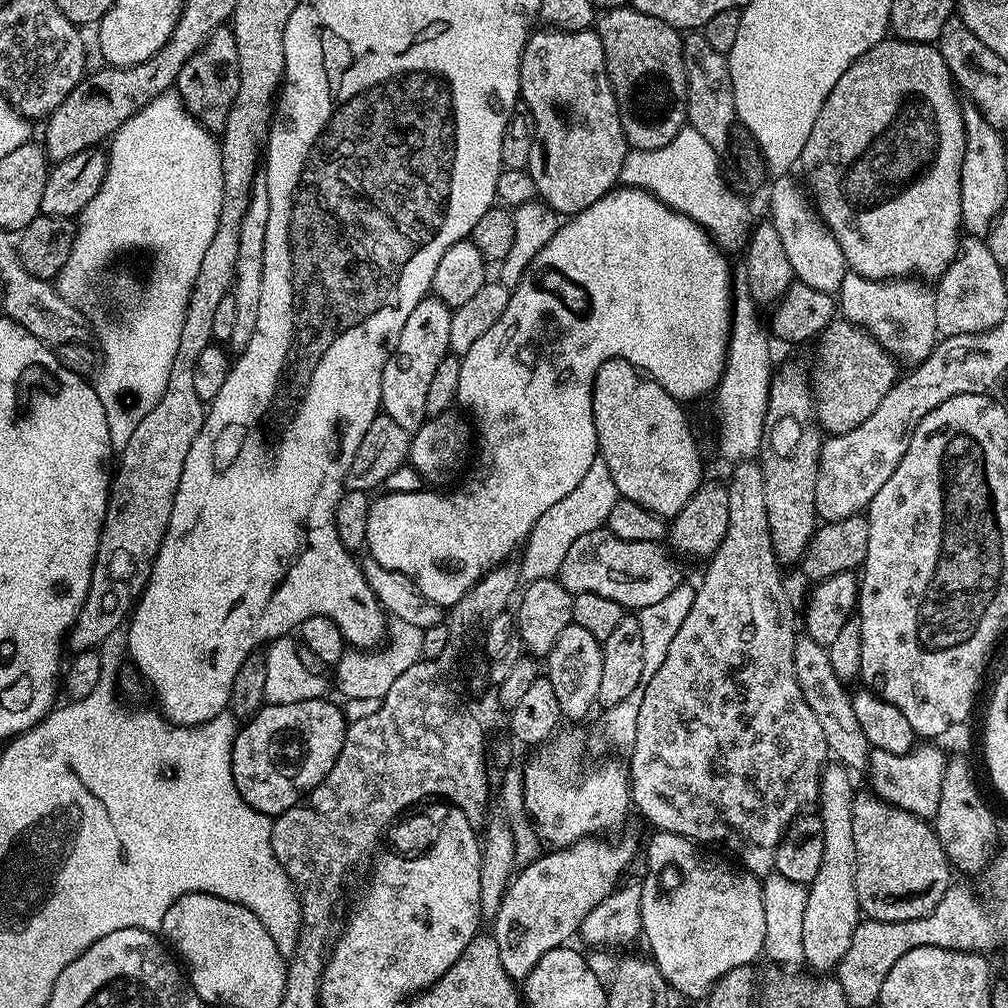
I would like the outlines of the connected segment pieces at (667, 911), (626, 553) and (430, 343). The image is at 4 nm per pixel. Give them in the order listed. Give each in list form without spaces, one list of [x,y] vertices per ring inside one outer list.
[[[659,830],[653,831],[651,834],[653,836],[649,838],[648,845],[646,845],[650,870],[647,871],[646,878],[642,881],[642,936],[643,939],[648,939],[649,950],[647,949],[647,951],[650,953],[651,959],[656,961],[660,973],[666,978],[669,989],[673,993],[681,992],[682,995],[689,996],[692,1000],[703,1001],[712,991],[712,987],[726,974],[730,974],[730,970],[738,970],[738,966],[746,966],[747,964],[755,965],[756,959],[762,956],[764,939],[766,938],[766,909],[762,907],[764,885],[761,877],[755,876],[752,872],[745,872],[743,867],[737,866],[735,863],[732,863],[733,865],[727,864],[720,856],[711,856],[708,853],[711,851],[705,850],[694,840]]]
[[[603,526],[574,542],[558,566],[558,579],[562,587],[573,594],[602,594],[602,598],[611,598],[625,610],[639,610],[654,606],[654,602],[666,598],[670,590],[680,585],[679,563],[681,561],[663,543],[626,542],[626,538],[618,538],[618,534]]]
[[[434,294],[425,296],[418,306],[410,313],[410,318],[406,318],[406,326],[396,335],[392,345],[392,352],[388,355],[386,366],[382,370],[382,394],[380,395],[380,406],[383,415],[394,418],[402,430],[410,434],[418,431],[423,426],[426,419],[426,393],[430,382],[434,378],[434,370],[438,370],[438,362],[449,355],[450,352],[450,322],[453,309],[449,308],[444,301]]]

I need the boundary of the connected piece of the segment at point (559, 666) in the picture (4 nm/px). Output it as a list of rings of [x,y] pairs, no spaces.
[[[571,623],[566,626],[566,630],[562,630],[562,634],[558,634],[558,642],[554,642],[554,650],[550,650],[550,654],[546,657],[546,675],[550,686],[554,686],[554,695],[558,697],[560,714],[565,721],[580,720],[591,708],[597,707],[598,686],[602,682],[603,653],[601,641],[596,640],[594,634],[582,630],[582,626]]]

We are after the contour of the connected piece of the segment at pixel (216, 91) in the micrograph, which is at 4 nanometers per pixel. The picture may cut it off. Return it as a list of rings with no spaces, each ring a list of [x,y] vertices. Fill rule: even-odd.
[[[231,27],[214,30],[210,38],[182,66],[174,88],[188,113],[209,130],[223,129],[230,114],[230,106],[238,94],[240,67],[238,66],[238,42],[234,42]]]

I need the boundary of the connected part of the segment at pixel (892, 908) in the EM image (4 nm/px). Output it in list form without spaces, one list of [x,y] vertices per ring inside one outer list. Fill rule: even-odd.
[[[868,790],[857,791],[852,809],[856,851],[854,886],[861,913],[869,920],[913,920],[930,914],[930,910],[942,902],[946,890],[954,883],[954,869],[948,863],[948,855],[936,836],[935,827],[927,820],[920,820],[914,814],[886,803]]]

